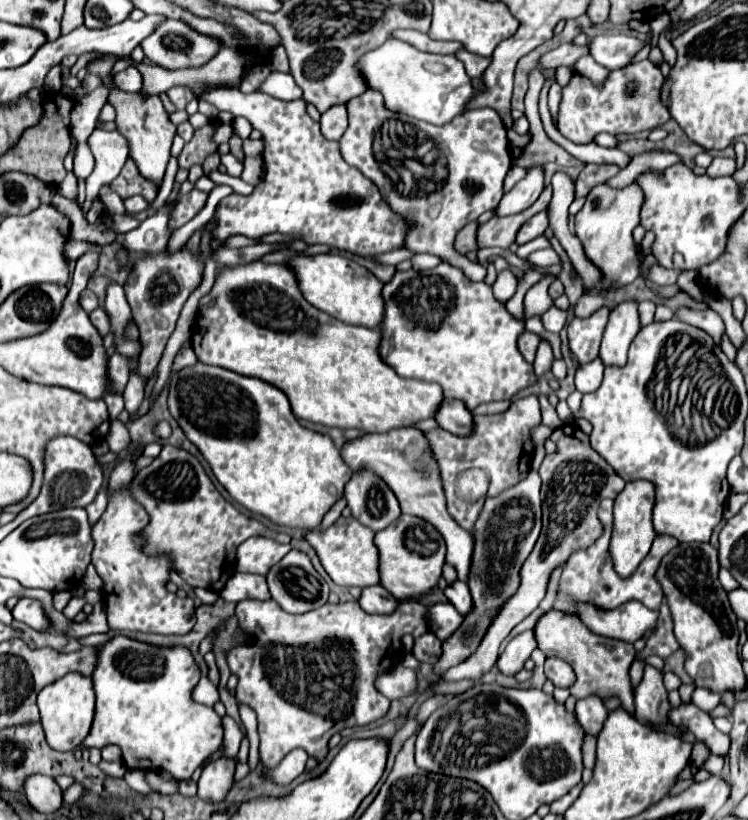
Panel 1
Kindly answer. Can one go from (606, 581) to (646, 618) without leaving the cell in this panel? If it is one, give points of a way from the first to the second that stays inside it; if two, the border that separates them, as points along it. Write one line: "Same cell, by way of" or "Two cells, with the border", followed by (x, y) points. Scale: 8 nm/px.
Two cells, with the border (609, 611), (612, 608), (621, 607), (622, 604), (633, 599), (647, 606), (652, 606), (655, 611), (659, 611)

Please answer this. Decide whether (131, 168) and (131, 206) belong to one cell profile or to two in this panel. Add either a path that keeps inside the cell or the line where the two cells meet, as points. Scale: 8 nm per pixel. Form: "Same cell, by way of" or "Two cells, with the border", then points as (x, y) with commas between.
Two cells, with the border (124, 201), (126, 200), (126, 198), (131, 198), (132, 196), (140, 195), (143, 196), (149, 203), (151, 203)

